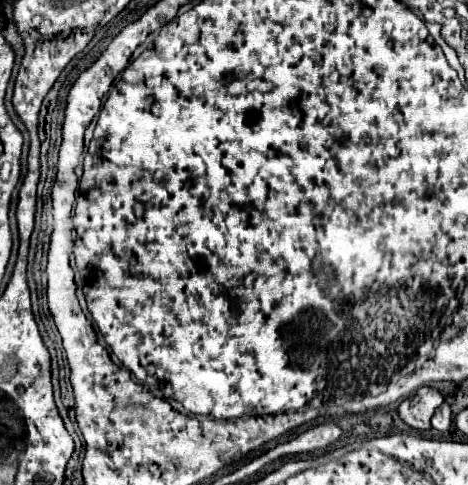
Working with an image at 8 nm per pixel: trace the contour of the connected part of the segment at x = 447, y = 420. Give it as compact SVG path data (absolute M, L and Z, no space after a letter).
M444 402L444 404L436 410L436 414L432 416L432 428L438 430L438 432L446 432L446 430L450 430L450 426L452 426L452 410L450 410L450 406Z

